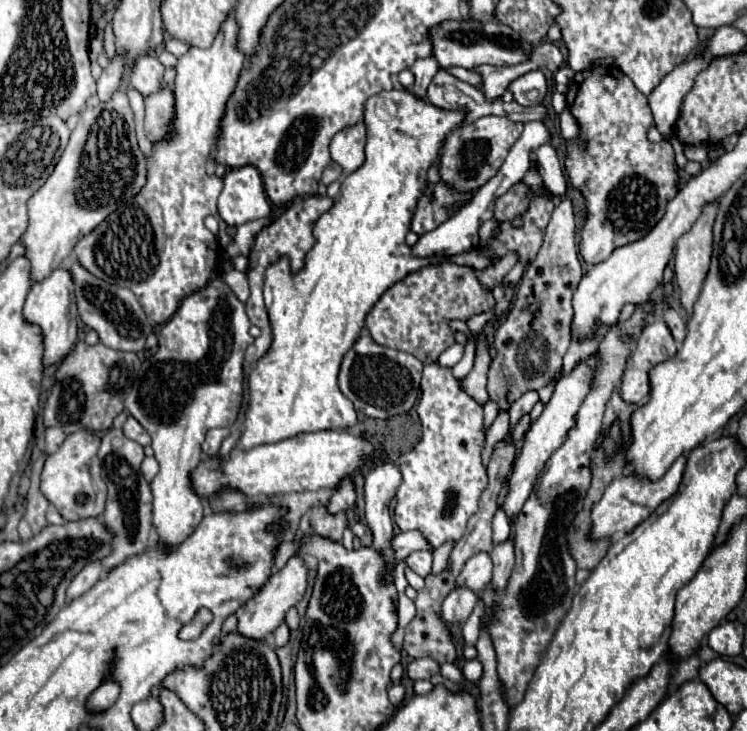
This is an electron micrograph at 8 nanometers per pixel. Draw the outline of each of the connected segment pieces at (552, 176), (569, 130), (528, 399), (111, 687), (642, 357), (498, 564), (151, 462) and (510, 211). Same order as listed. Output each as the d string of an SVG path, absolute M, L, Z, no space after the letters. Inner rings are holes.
M545 142L545 146L537 148L537 170L543 176L545 186L553 196L565 196L567 192L567 178L563 174L563 168L559 164L555 148Z
M565 108L561 114L561 134L565 142L571 142L573 138L577 138L577 120L573 118L573 114Z
M529 390L529 392L525 392L519 400L515 400L515 402L511 404L511 408L509 408L509 414L511 414L511 428L517 424L517 420L519 420L523 414L531 412L531 408L533 408L533 404L535 404L537 400L539 400L537 390Z
M109 678L103 682L103 686L99 686L87 700L87 708L91 712L101 712L107 710L119 696L119 686Z
M655 320L645 326L637 338L629 366L625 368L621 398L625 402L639 404L641 398L649 394L649 370L661 362L667 362L673 354L677 354L677 350L667 324Z
M507 540L495 546L491 558L493 558L493 578L489 586L493 586L493 590L505 590L505 586L509 584L509 574L513 572L513 564L515 564L513 542Z
M145 458L143 464L141 464L141 472L145 474L145 480L151 482L155 476L157 476L157 470L159 470L159 464L155 458Z
M515 184L503 198L495 204L495 218L497 220L511 220L519 214L523 214L527 208L527 186Z

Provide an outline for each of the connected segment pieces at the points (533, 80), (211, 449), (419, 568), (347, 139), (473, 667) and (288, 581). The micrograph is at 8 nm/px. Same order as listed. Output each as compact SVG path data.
M541 70L527 72L513 80L509 84L509 92L513 94L515 102L521 106L537 106L543 102L545 92L547 92L547 82Z
M213 428L207 432L207 438L203 442L203 452L207 456L215 456L221 448L221 442L229 436L229 428Z
M417 550L405 558L405 564L419 576L431 574L431 552L429 550Z
M359 122L357 126L347 126L337 132L331 140L331 158L343 168L345 176L365 162L365 134L365 124Z
M477 658L467 660L467 662L463 664L463 674L465 674L467 680L479 680L479 678L483 676L483 667L481 662L479 662Z
M293 556L283 570L271 574L269 582L249 600L245 602L237 612L237 634L245 636L245 638L253 638L253 640L265 640L269 634L273 634L277 630L277 626L285 620L285 614L289 608L293 608L305 594L307 588L307 568L301 556Z

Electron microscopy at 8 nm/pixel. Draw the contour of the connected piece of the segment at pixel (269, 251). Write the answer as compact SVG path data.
M309 196L309 198L303 198L299 202L293 202L271 226L265 226L257 238L255 238L255 246L253 246L253 252L249 254L249 268L247 268L247 280L249 280L249 286L251 286L251 296L247 300L247 316L249 320L261 328L261 336L247 348L245 352L245 360L255 364L257 360L261 360L267 352L269 352L269 346L273 342L273 332L271 332L271 324L269 324L269 318L267 318L267 310L265 310L265 304L263 304L263 282L265 282L265 270L277 262L281 256L289 256L289 264L291 264L291 272L297 274L301 268L303 268L303 260L305 260L305 254L311 250L311 246L315 244L315 236L313 236L313 226L315 222L319 220L321 214L325 214L329 208L333 206L333 198L329 196Z

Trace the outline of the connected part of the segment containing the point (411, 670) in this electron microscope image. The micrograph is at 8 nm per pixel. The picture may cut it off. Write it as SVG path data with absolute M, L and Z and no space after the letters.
M417 658L411 660L407 666L407 676L411 680L421 680L421 678L431 678L433 674L439 672L439 664L431 658Z

